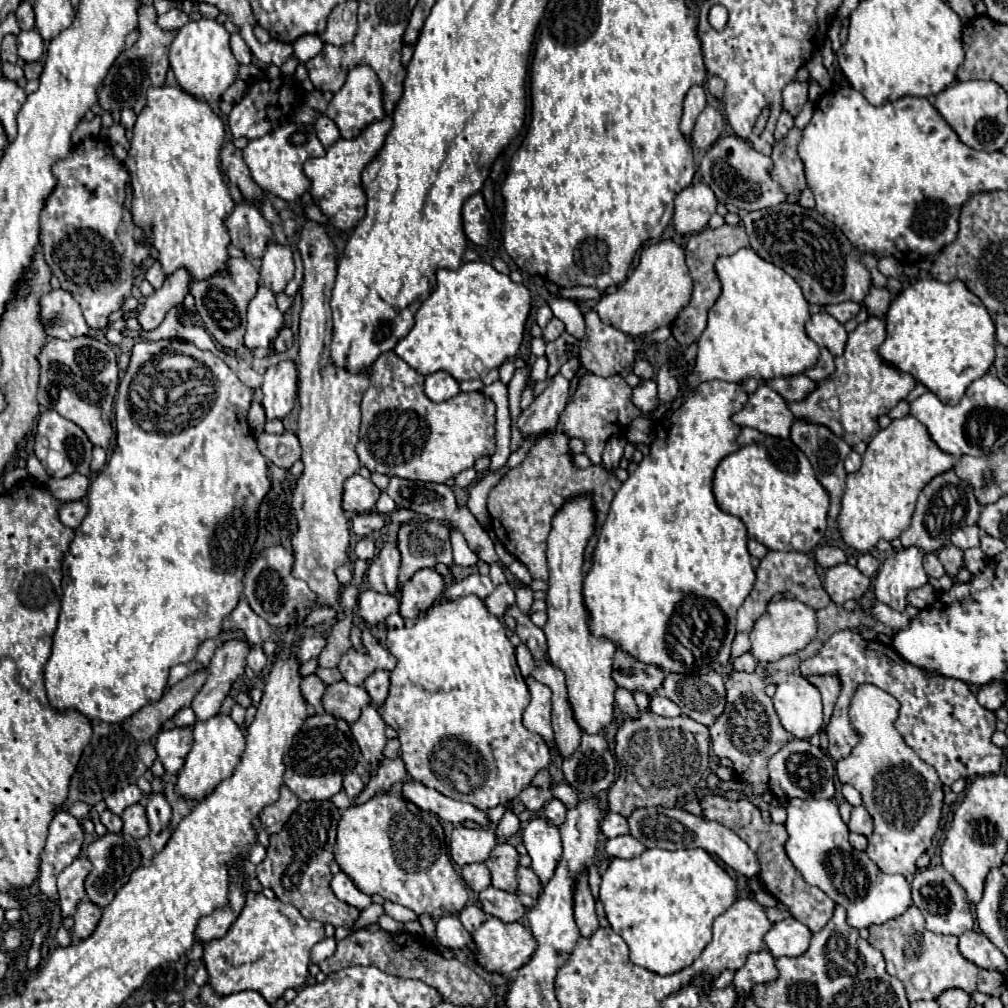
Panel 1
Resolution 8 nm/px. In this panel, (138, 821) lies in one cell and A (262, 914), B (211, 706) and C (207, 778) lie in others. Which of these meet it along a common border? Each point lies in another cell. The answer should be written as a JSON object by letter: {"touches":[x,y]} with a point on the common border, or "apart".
{"A":"apart","B":"apart","C":"apart"}

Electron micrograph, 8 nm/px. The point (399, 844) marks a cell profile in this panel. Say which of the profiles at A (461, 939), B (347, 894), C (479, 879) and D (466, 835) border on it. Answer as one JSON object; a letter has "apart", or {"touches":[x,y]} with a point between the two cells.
{"A":{"touches":[445,915]},"B":{"touches":[355,884]},"C":{"touches":[463,880]},"D":{"touches":[448,853]}}

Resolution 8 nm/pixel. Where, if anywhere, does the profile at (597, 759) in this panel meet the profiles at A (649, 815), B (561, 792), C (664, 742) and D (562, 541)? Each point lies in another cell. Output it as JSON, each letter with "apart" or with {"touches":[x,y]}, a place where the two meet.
{"A":"apart","B":{"touches":[573,789]},"C":{"touches":[615,771]},"D":{"touches":[592,734]}}

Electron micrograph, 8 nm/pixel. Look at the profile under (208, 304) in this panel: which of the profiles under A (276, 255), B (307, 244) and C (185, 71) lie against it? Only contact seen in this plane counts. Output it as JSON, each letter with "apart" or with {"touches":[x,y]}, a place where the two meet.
{"A":{"touches":[259,273]},"B":"apart","C":"apart"}

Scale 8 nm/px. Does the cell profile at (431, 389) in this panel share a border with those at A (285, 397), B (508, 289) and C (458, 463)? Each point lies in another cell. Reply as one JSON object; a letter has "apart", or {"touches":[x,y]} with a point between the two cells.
{"A":"apart","B":{"touches":[445,372]},"C":{"touches":[432,400]}}

